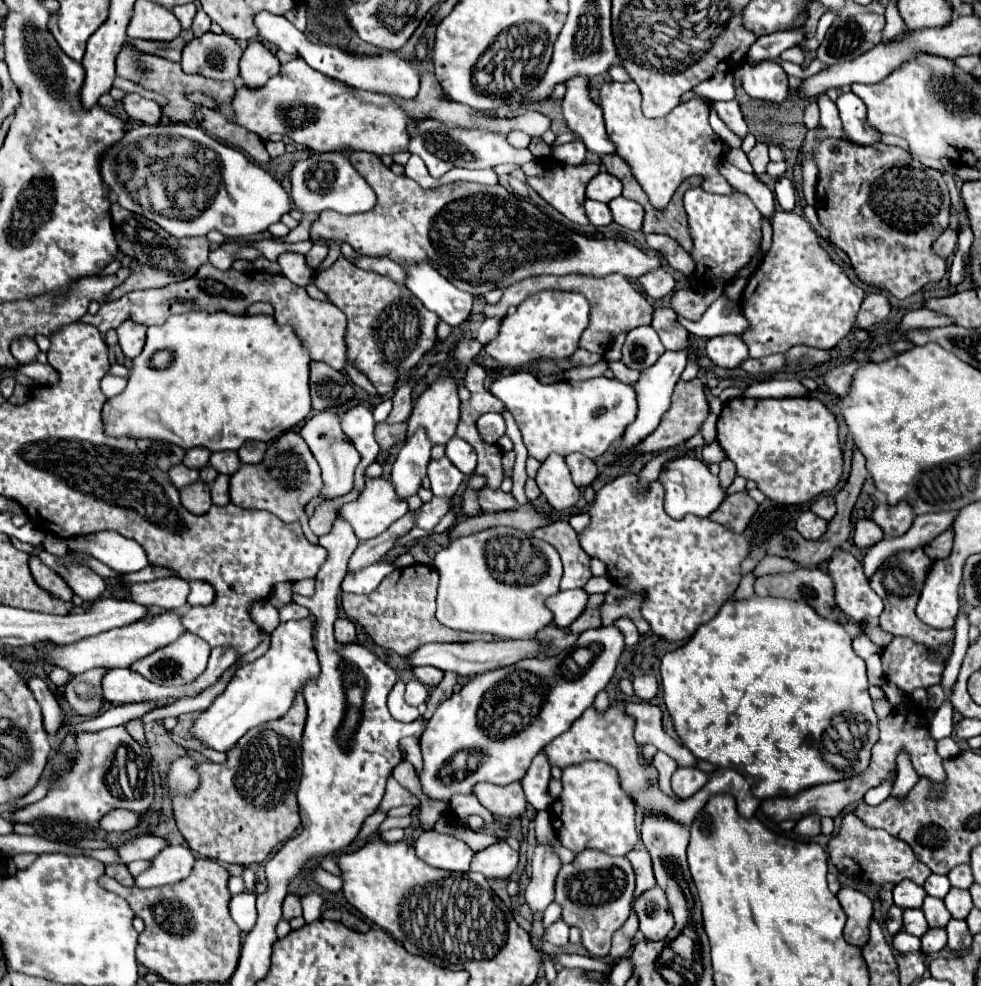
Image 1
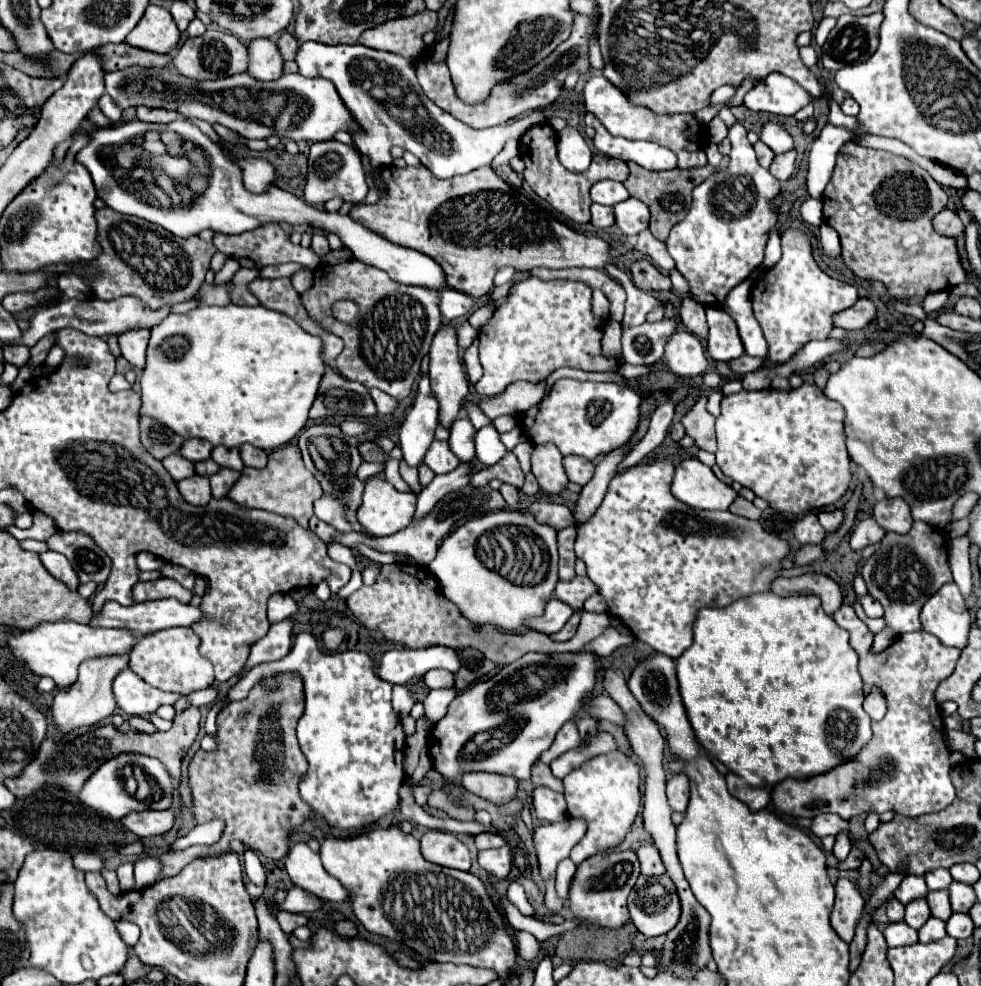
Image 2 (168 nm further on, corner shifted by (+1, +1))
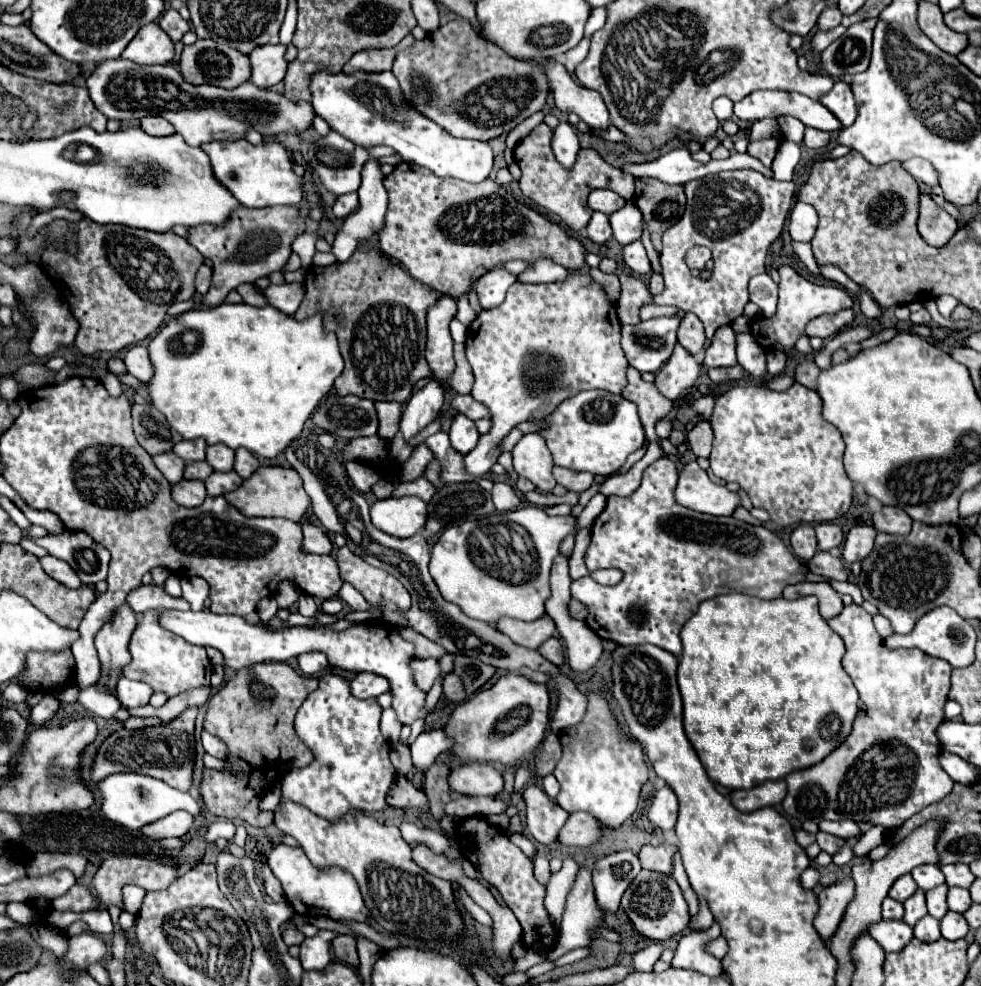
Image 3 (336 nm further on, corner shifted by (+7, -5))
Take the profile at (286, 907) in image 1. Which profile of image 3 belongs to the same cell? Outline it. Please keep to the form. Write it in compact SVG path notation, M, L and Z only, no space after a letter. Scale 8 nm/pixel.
M287 928L287 930L283 930L283 940L285 940L285 944L287 946L293 946L293 944L301 944L303 942L303 932L299 932L297 928Z

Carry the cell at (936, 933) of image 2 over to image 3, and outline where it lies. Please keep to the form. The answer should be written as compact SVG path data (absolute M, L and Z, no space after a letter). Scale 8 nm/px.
M923 916L923 920L919 920L913 928L913 934L917 940L921 942L935 942L941 938L941 930L939 930L939 922L933 916Z

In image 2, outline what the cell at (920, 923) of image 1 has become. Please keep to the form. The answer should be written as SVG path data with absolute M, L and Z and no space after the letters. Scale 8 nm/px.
M917 898L905 906L905 922L915 930L919 930L929 916L931 916L931 910L925 898Z

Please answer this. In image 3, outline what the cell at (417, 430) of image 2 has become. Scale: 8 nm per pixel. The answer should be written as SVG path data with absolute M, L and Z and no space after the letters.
M429 380L425 388L411 396L399 422L399 430L405 442L411 442L427 424L431 424L441 414L445 400L443 394L445 394L443 386L439 386L439 382L435 380Z

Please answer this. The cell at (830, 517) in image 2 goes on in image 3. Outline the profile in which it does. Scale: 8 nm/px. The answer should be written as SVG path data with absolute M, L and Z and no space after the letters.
M821 522L821 524L815 524L815 532L817 532L819 550L837 548L843 542L843 532L841 532L841 526L839 524Z

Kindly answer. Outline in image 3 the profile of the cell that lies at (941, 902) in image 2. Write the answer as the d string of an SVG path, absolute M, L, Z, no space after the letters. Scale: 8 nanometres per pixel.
M947 884L927 892L927 910L937 920L941 920L947 914L947 910L949 910L947 902L945 902L945 896L947 896Z

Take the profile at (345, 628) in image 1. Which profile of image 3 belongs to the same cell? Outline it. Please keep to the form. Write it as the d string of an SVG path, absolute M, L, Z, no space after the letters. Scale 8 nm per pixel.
M307 652L307 654L299 656L299 668L309 676L317 676L327 666L329 666L329 662L323 652Z

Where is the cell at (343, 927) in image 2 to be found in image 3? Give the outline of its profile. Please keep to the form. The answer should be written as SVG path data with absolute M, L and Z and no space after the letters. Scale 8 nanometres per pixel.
M339 934L333 938L331 942L331 948L333 948L333 954L351 964L351 966L359 966L359 958L357 958L357 948L355 948L355 938L353 936L345 936L345 934Z

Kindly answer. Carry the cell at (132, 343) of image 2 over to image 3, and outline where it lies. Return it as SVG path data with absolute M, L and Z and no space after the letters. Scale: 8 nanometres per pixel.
M143 344L131 346L131 348L127 350L123 362L125 362L125 366L127 366L127 372L133 374L137 380L141 380L141 382L151 380L153 368L151 368L151 362L149 362L149 356L147 356L147 348L145 348Z

